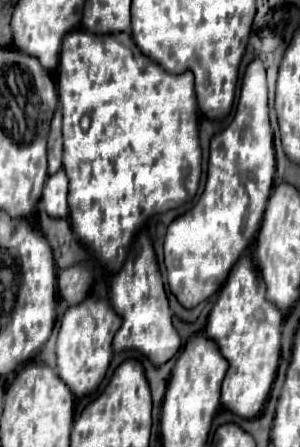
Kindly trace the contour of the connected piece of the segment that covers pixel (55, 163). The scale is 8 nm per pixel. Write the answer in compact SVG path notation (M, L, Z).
M57 108L51 120L51 132L47 140L47 154L49 154L49 174L55 174L61 168L63 160L63 140L61 140L61 110Z

